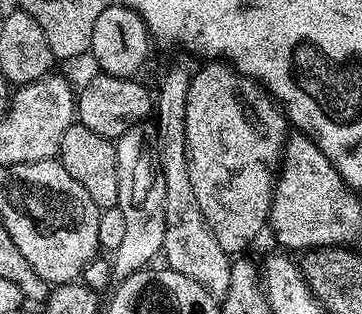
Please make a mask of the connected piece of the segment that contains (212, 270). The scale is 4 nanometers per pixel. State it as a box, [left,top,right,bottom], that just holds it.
[155,69,231,296]

